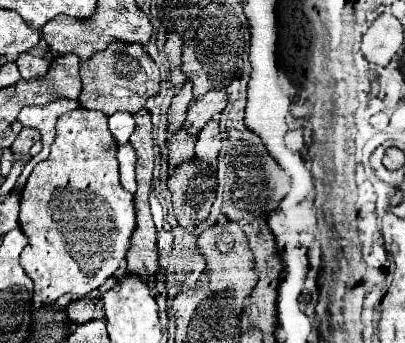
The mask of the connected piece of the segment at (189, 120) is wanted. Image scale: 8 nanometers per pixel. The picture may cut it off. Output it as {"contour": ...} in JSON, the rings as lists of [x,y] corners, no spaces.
{"contour":[[[207,92],[201,100],[195,100],[185,118],[185,130],[189,134],[201,132],[201,128],[211,120],[221,114],[221,110],[227,106],[227,96],[223,92]]]}

